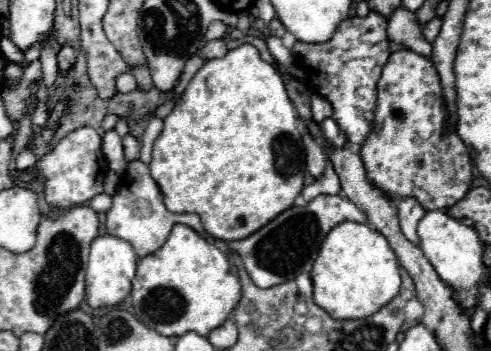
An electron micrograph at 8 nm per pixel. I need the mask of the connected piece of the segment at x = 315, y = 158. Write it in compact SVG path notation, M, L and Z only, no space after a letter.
M306 132L304 134L304 146L306 146L306 166L308 166L308 172L314 178L322 176L324 166L326 166L326 154L322 150L322 144L310 132Z

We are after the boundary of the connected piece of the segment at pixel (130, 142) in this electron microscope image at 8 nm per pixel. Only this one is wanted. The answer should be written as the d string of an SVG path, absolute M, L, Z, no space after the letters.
M126 134L122 138L122 144L124 144L124 156L126 156L128 162L132 162L140 156L140 142L132 134Z

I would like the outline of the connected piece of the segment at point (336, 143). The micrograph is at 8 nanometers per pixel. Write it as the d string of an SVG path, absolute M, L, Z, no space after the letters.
M326 118L324 122L320 122L320 132L322 132L322 138L332 148L342 148L346 144L346 134L338 128L338 124L332 118Z

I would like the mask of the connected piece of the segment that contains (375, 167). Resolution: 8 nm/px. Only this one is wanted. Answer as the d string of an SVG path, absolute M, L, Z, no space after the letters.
M406 48L392 52L378 82L374 130L360 150L368 178L388 196L414 196L426 210L444 210L462 200L470 190L472 162L458 134L444 132L444 118L442 86L434 64Z

